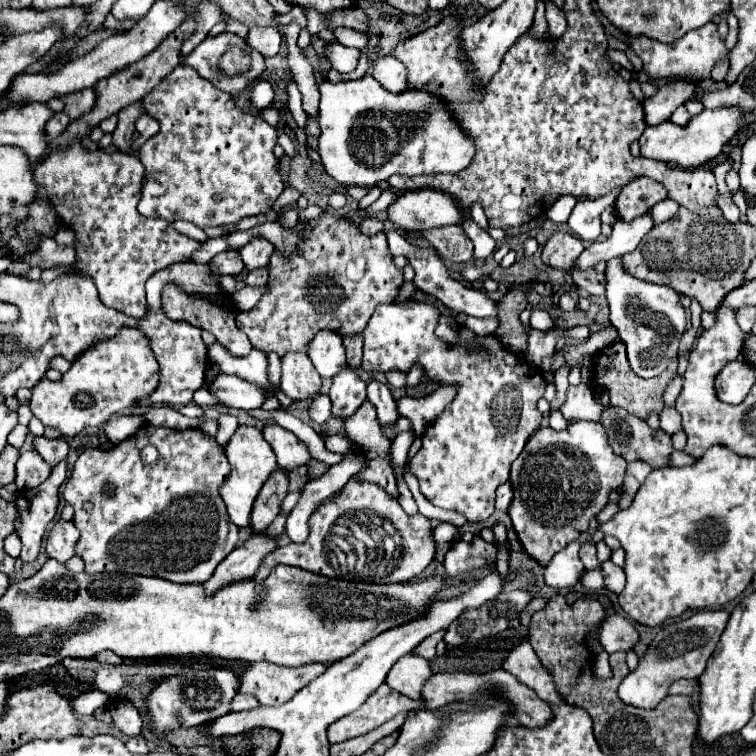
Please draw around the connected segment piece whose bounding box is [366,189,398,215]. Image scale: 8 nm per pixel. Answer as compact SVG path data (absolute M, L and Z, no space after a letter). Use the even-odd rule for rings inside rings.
M386 189L386 191L382 191L382 195L380 195L380 199L374 203L374 205L370 205L368 209L366 209L366 213L370 213L370 215L376 215L376 213L380 213L380 211L386 211L394 201L398 199L398 195L394 193L394 191L390 191L390 189Z

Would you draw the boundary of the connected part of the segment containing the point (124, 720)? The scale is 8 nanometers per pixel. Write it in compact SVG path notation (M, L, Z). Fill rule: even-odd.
M122 701L122 703L118 703L116 707L112 707L110 713L112 713L114 725L116 725L122 733L126 733L126 735L140 735L142 719L140 719L138 709L136 709L132 703Z

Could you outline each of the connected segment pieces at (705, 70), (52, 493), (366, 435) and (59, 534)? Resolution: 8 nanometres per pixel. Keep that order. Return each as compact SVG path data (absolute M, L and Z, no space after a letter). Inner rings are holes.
M716 23L702 25L702 29L688 31L682 39L674 43L660 43L646 37L628 37L630 47L636 51L636 55L644 63L644 71L652 79L668 79L668 77L692 77L692 79L710 79L710 71L722 57L728 57L728 51L724 47L724 39L718 35Z
M62 460L54 469L52 469L52 475L38 487L34 489L24 489L18 493L18 499L16 499L16 507L18 507L18 513L20 513L20 525L16 527L16 533L18 537L22 539L22 553L20 553L20 559L24 563L30 563L38 557L40 549L42 549L42 537L48 529L48 525L52 523L52 519L56 517L58 513L58 489L60 485L64 483L64 479L67 478L67 461Z
M364 401L364 405L352 417L348 417L348 421L344 421L344 429L348 431L348 439L350 441L354 441L354 443L364 447L364 451L366 451L364 455L366 455L368 461L376 461L378 455L384 453L384 451L388 453L388 459L390 458L389 448L391 442L384 436L380 425L376 425L376 409L370 405L370 401Z
M60 519L48 533L46 553L56 561L66 563L76 553L74 549L76 549L78 537L80 537L80 531L74 527L74 523Z

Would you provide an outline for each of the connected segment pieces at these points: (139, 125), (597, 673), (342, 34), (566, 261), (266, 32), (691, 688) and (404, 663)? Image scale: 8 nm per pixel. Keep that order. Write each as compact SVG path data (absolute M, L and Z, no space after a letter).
M142 115L140 121L136 121L136 129L142 139L150 139L160 131L160 123L150 115Z
M600 651L600 653L594 655L594 659L596 659L596 665L592 669L594 677L596 679L608 679L608 677L612 677L612 669L608 665L608 653L606 651Z
M334 29L334 35L338 39L338 43L346 45L346 47L354 47L354 49L364 49L364 45L368 45L368 37L366 33L360 33L360 31L354 31L354 29Z
M554 233L542 247L542 261L556 269L570 269L584 251L578 237L570 233Z
M264 27L264 29L250 29L246 43L260 51L264 57L274 57L280 49L282 43L282 35L274 29L274 27Z
M680 679L680 681L672 683L668 693L670 695L694 695L696 689L698 689L698 681L696 679Z
M404 655L388 673L386 683L398 691L404 693L410 699L420 699L420 689L424 681L432 675L432 669L426 659L416 655Z

